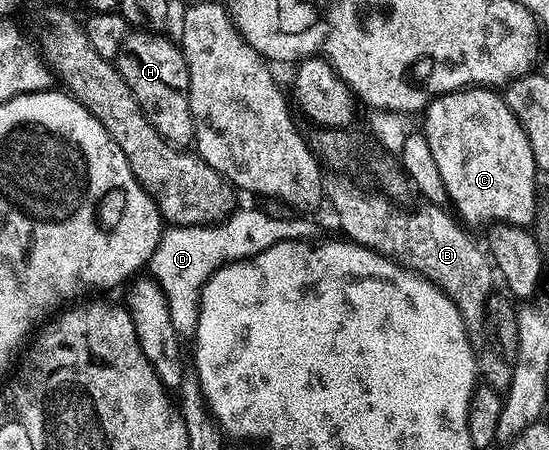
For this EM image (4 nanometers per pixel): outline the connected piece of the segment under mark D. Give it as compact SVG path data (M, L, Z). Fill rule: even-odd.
M237 209L218 224L203 227L168 226L149 262L149 269L168 299L171 321L177 334L192 338L198 327L201 289L219 268L228 263L253 258L271 245L289 240L312 242L322 235L318 225L309 219L271 217L257 209Z

